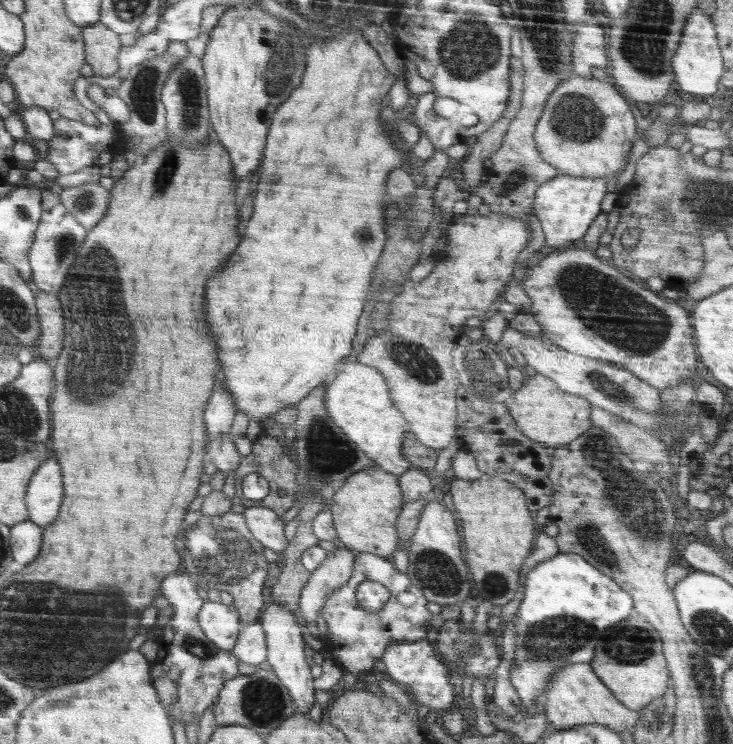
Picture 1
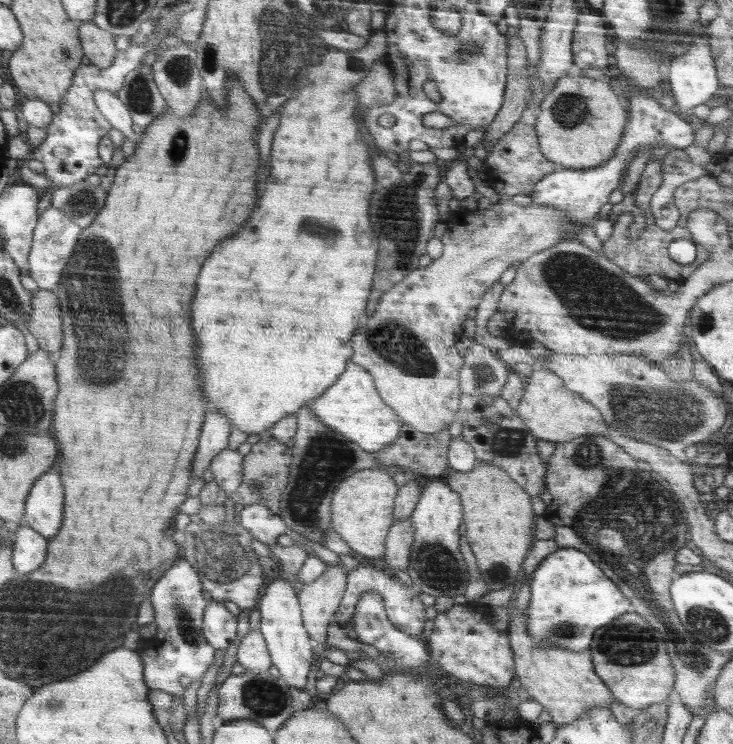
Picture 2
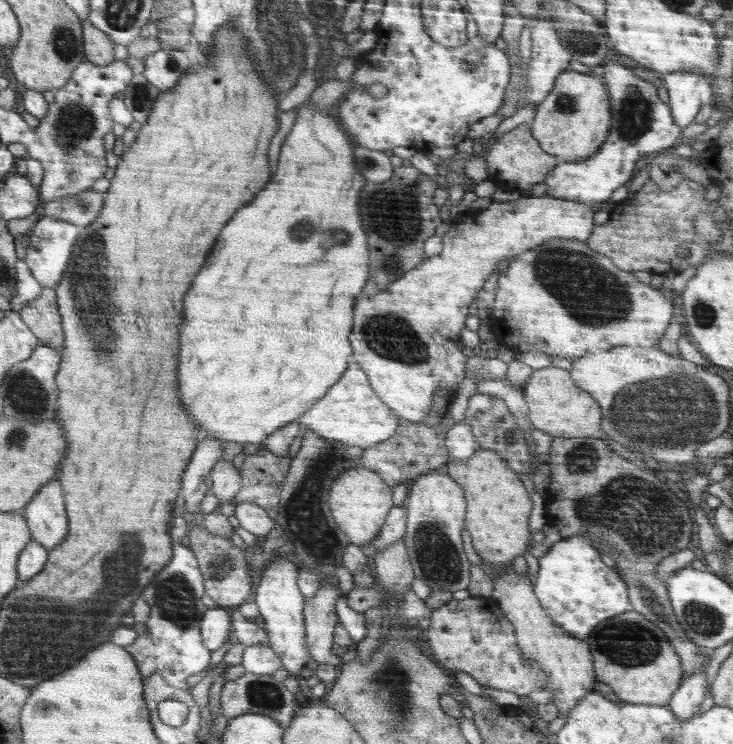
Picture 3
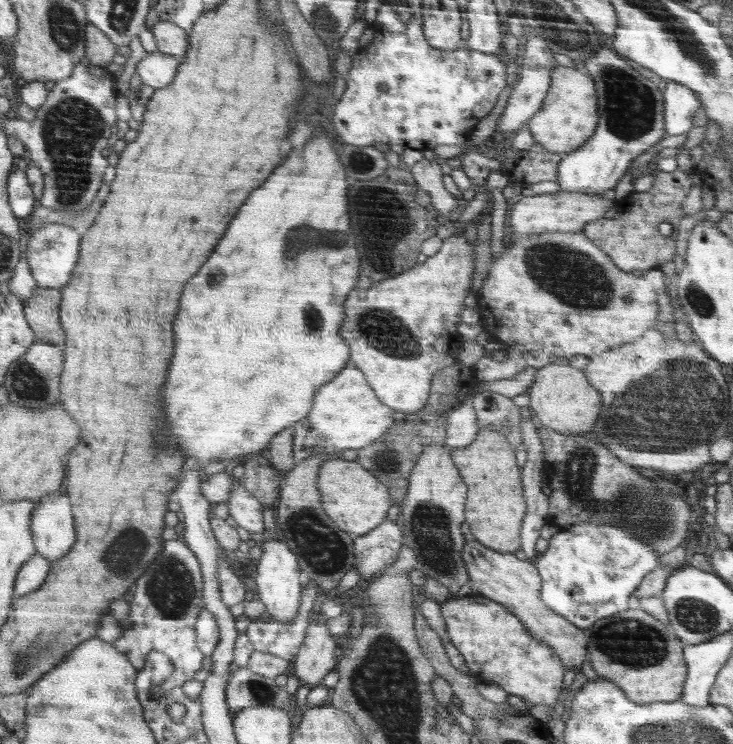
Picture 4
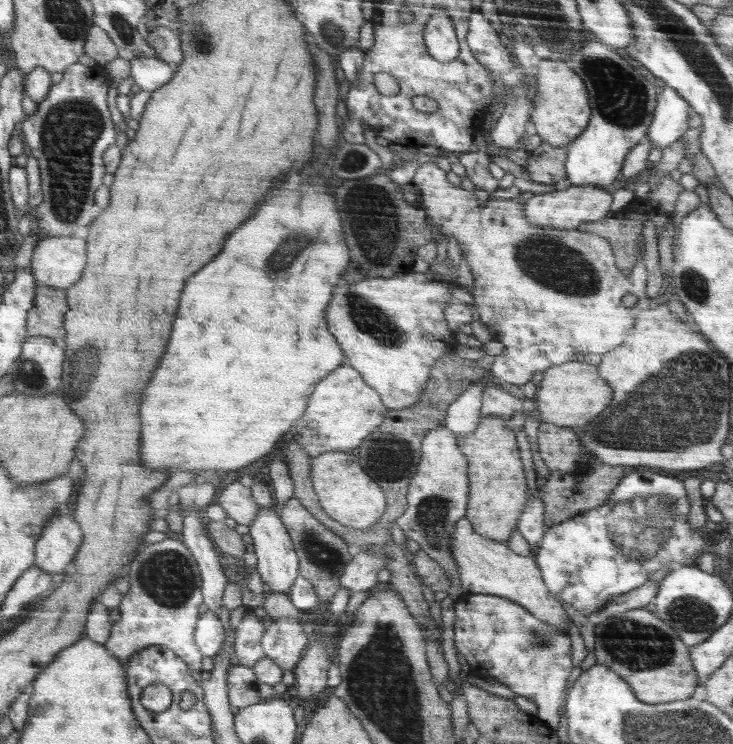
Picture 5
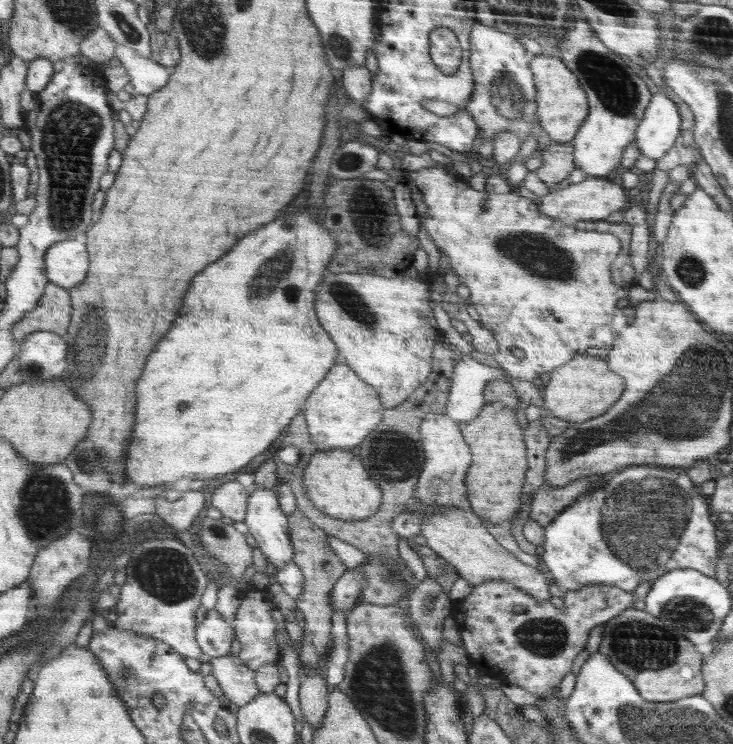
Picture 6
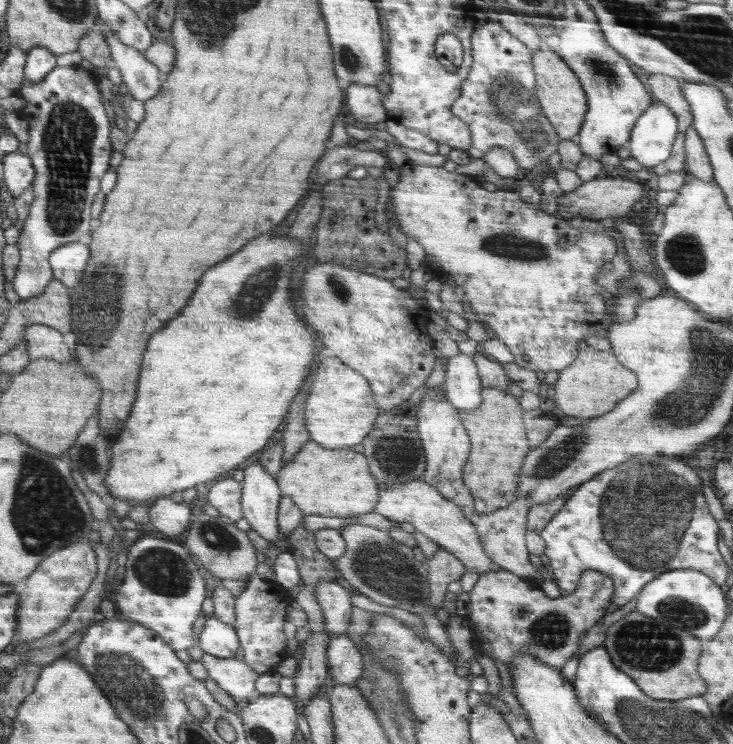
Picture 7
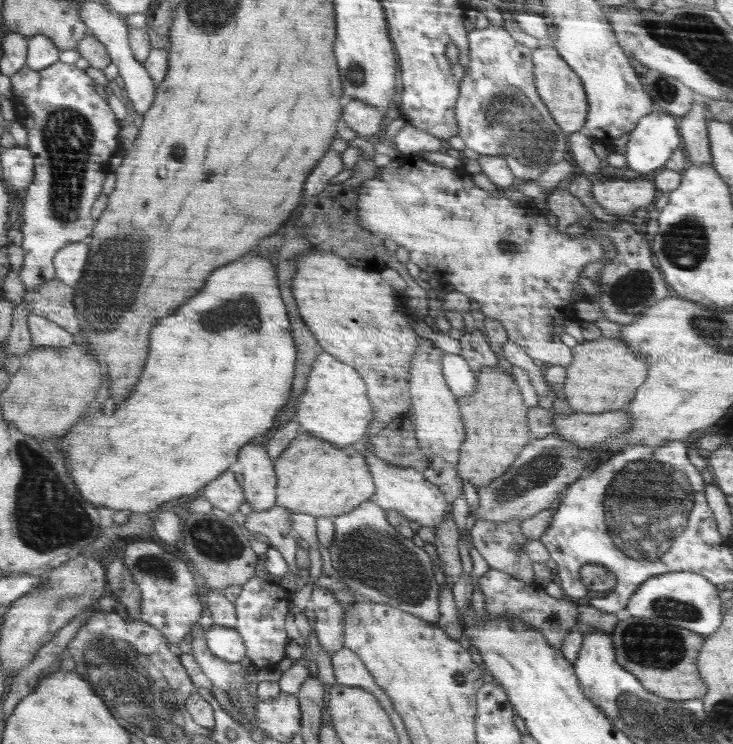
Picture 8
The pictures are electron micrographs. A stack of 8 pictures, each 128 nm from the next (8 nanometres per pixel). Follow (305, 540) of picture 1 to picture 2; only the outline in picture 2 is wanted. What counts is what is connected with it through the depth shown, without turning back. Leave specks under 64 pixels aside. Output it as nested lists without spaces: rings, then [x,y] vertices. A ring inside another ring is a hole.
[[[296,543],[292,546],[268,545],[268,548],[279,558],[282,569],[279,569],[279,576],[293,584],[296,591],[301,591],[303,585],[297,580],[297,572],[302,568],[304,561],[309,557],[311,551]]]

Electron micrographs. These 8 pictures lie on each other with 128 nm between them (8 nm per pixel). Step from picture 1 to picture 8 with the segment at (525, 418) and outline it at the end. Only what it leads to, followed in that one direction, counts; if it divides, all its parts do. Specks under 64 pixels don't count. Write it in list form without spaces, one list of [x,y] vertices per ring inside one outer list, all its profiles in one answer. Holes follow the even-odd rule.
[[[600,337],[592,341],[573,343],[575,358],[567,366],[563,391],[573,411],[605,413],[619,411],[631,404],[636,388],[648,378],[649,366],[644,358],[636,356],[620,338]]]

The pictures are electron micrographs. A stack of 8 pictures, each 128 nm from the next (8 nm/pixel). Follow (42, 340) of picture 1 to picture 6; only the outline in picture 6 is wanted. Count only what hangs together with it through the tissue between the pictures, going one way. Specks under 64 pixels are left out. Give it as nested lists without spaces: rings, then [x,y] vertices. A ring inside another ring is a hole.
[[[56,283],[47,286],[47,293],[40,301],[40,306],[18,322],[13,328],[16,340],[21,344],[40,331],[52,331],[66,337],[69,334],[75,307],[71,289]]]

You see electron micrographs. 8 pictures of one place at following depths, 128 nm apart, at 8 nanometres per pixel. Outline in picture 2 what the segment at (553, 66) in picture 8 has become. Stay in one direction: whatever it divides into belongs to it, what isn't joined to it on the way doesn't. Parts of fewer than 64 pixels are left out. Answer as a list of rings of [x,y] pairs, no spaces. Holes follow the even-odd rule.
[[[566,75],[555,82],[538,107],[535,130],[540,150],[563,168],[584,170],[603,165],[615,154],[628,117],[618,96],[604,80]]]

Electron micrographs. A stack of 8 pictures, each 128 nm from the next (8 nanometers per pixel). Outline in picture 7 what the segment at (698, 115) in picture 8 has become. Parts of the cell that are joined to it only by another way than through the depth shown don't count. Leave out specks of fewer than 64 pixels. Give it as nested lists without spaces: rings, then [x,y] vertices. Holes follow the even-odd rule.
[[[692,125],[687,128],[686,132],[686,155],[685,173],[689,177],[702,180],[702,182],[712,182],[713,168],[711,162],[699,132]]]

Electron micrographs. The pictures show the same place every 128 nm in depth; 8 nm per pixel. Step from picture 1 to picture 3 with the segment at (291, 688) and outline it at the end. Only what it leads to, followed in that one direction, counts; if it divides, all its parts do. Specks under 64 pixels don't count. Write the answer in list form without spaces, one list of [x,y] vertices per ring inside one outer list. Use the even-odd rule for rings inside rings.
[[[276,557],[270,560],[270,564],[262,569],[261,580],[256,594],[252,600],[259,608],[259,616],[264,619],[264,628],[268,631],[268,646],[271,647],[282,662],[282,669],[286,670],[290,676],[300,676],[298,672],[306,666],[308,662],[307,644],[304,644],[304,624],[302,612],[304,608],[304,596],[300,594],[296,586],[298,570],[287,557]]]

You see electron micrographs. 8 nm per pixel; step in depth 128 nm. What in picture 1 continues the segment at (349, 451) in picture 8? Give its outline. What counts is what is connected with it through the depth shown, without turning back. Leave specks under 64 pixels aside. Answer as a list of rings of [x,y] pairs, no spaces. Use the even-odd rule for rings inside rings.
[[[365,469],[346,479],[332,499],[333,523],[337,532],[338,543],[355,552],[369,552],[376,556],[391,557],[399,547],[398,518],[403,510],[403,489],[399,486],[399,477],[383,469]]]

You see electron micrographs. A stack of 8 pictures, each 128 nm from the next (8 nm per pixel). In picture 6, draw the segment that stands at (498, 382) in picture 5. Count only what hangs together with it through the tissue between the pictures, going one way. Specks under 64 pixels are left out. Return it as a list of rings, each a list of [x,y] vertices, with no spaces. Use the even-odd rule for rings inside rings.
[[[436,303],[436,318],[440,318],[440,330],[444,333],[444,340],[448,345],[455,345],[461,351],[460,360],[456,363],[456,366],[454,366],[451,387],[447,398],[446,412],[450,418],[462,426],[462,424],[476,418],[485,405],[486,402],[483,392],[488,382],[496,379],[508,380],[504,370],[484,365],[472,359],[470,353],[473,351],[475,345],[468,343],[467,340],[462,337],[461,333],[452,328],[452,322],[448,313],[438,303]]]

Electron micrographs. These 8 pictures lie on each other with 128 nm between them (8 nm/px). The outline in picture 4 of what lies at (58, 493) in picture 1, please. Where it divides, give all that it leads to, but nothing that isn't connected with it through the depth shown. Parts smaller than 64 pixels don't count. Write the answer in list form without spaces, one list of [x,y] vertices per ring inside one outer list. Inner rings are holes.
[[[70,496],[58,500],[44,500],[36,509],[33,532],[37,551],[52,562],[72,552],[78,542],[76,518]]]

